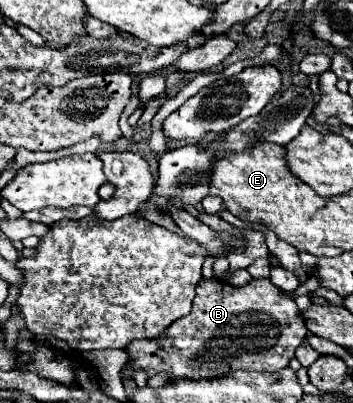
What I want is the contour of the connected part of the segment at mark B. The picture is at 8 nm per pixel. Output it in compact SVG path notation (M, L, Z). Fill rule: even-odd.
M204 278L196 286L196 298L188 316L174 320L158 338L132 342L124 348L128 362L122 376L132 380L138 370L144 370L148 376L164 372L168 382L174 384L180 378L220 378L236 370L276 374L294 358L306 332L306 322L296 302L270 280L250 280L246 286L236 288L218 278Z

